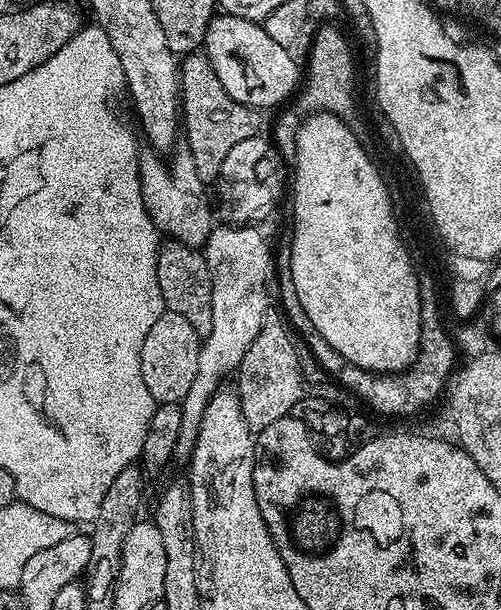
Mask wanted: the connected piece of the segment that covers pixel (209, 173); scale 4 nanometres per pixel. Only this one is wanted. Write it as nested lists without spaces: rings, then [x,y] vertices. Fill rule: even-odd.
[[[203,51],[186,54],[179,61],[179,96],[185,137],[187,133],[185,145],[193,155],[197,179],[201,179],[204,186],[214,186],[219,179],[221,163],[225,163],[225,155],[229,155],[236,143],[242,143],[260,132],[255,122],[256,110],[237,103],[237,99],[221,87],[221,79],[217,79],[217,71],[213,71],[213,63],[209,63]]]

